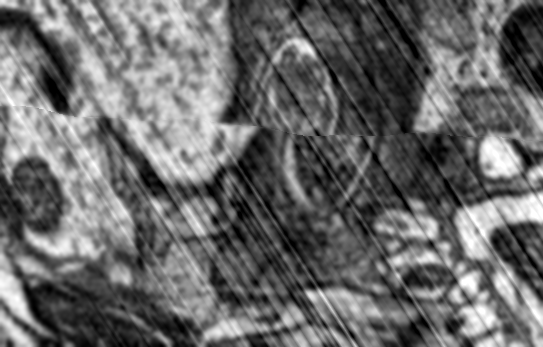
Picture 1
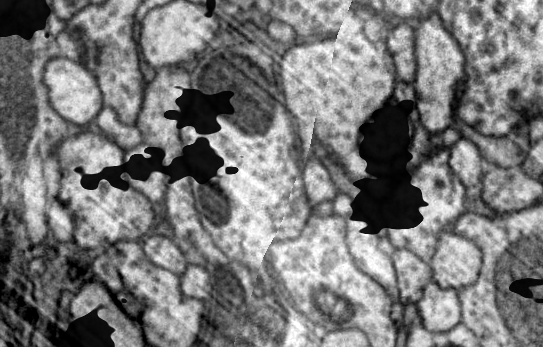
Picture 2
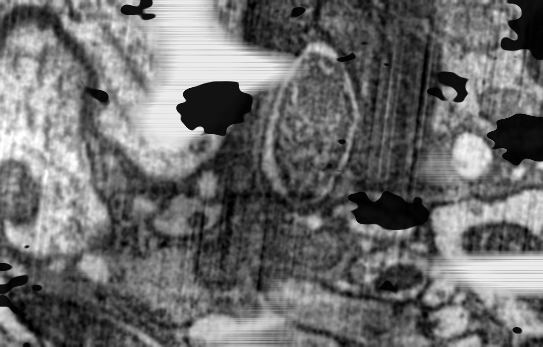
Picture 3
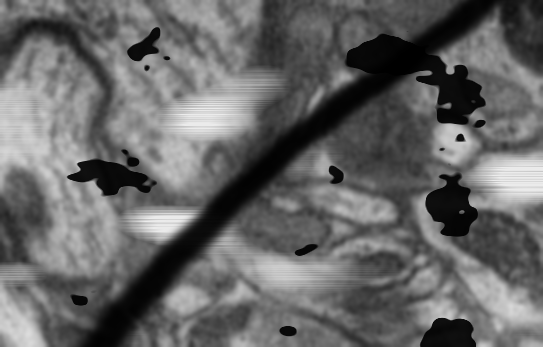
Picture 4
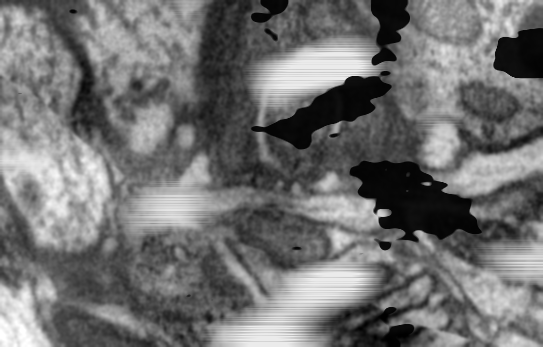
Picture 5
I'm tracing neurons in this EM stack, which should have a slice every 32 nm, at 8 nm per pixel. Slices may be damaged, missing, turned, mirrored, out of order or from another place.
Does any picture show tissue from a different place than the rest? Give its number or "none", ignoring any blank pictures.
2

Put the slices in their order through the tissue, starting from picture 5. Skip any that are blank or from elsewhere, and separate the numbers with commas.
5, 4, 3, 1

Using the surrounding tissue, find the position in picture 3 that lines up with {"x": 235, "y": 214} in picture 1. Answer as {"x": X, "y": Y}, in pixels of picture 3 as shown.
{"x": 214, "y": 214}

